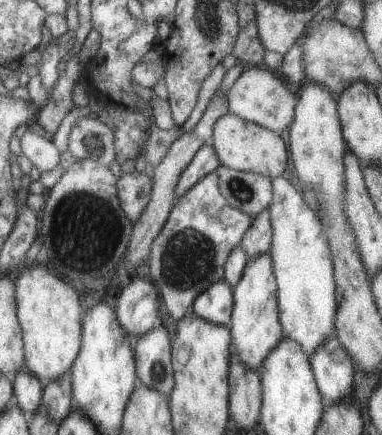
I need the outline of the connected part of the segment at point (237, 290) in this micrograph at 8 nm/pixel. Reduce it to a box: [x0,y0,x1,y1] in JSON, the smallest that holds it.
[229,252,285,370]

